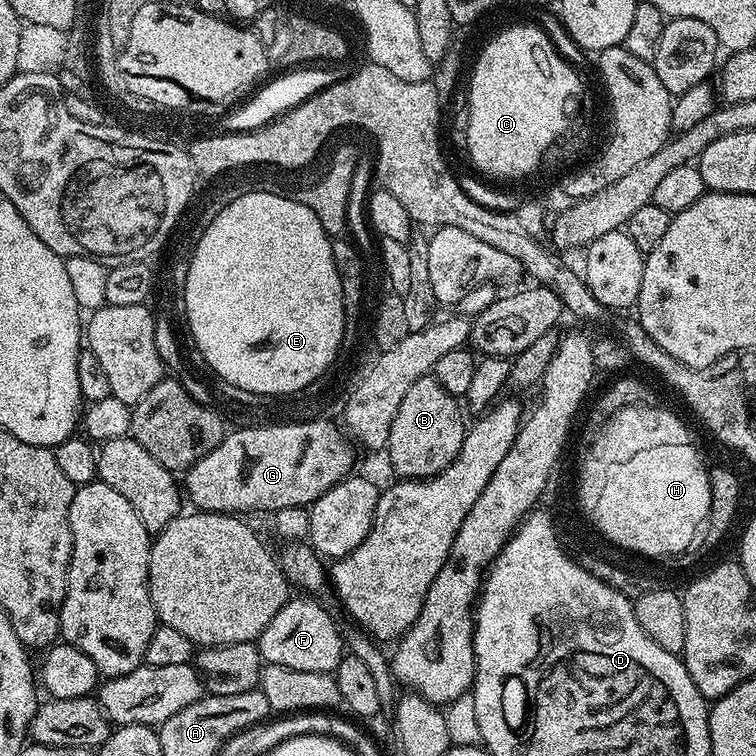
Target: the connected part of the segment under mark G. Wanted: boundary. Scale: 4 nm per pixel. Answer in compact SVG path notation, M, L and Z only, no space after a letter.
M324 419L229 431L223 442L210 450L210 454L198 458L198 462L183 473L182 488L187 503L189 500L193 509L202 512L229 514L275 514L290 506L311 506L318 497L326 494L326 490L330 490L330 486L350 475L352 463L356 460L349 437Z

